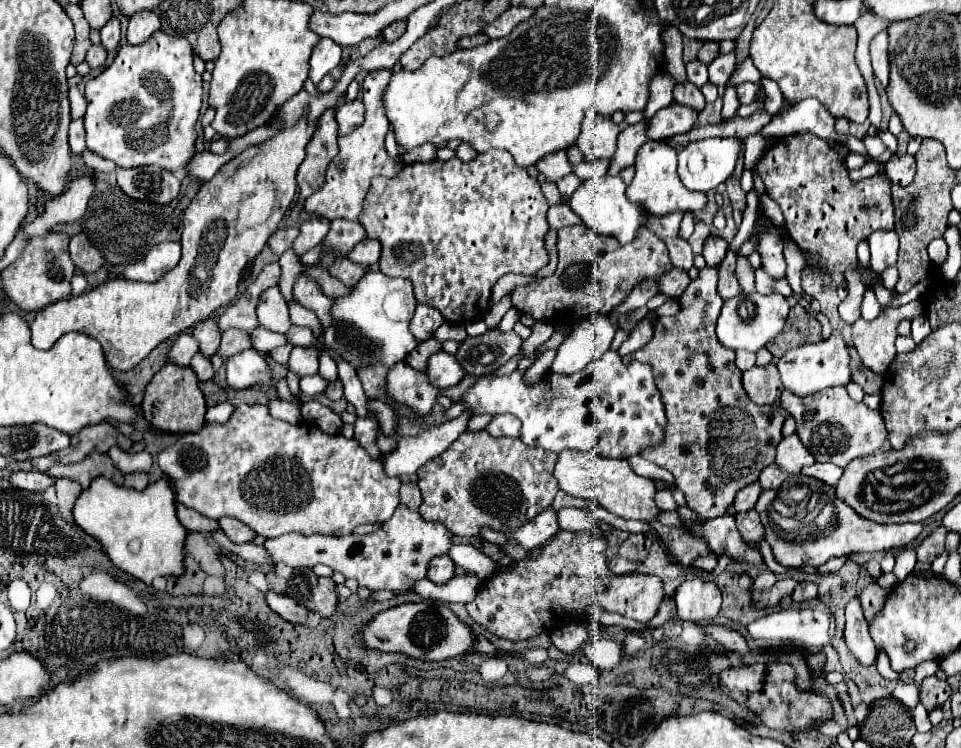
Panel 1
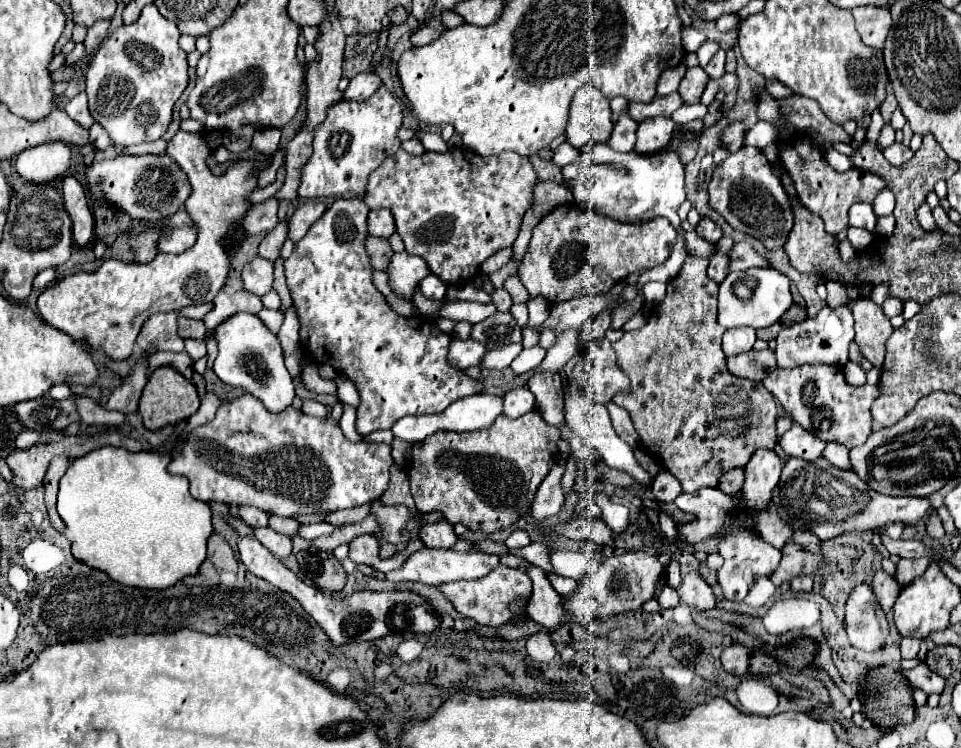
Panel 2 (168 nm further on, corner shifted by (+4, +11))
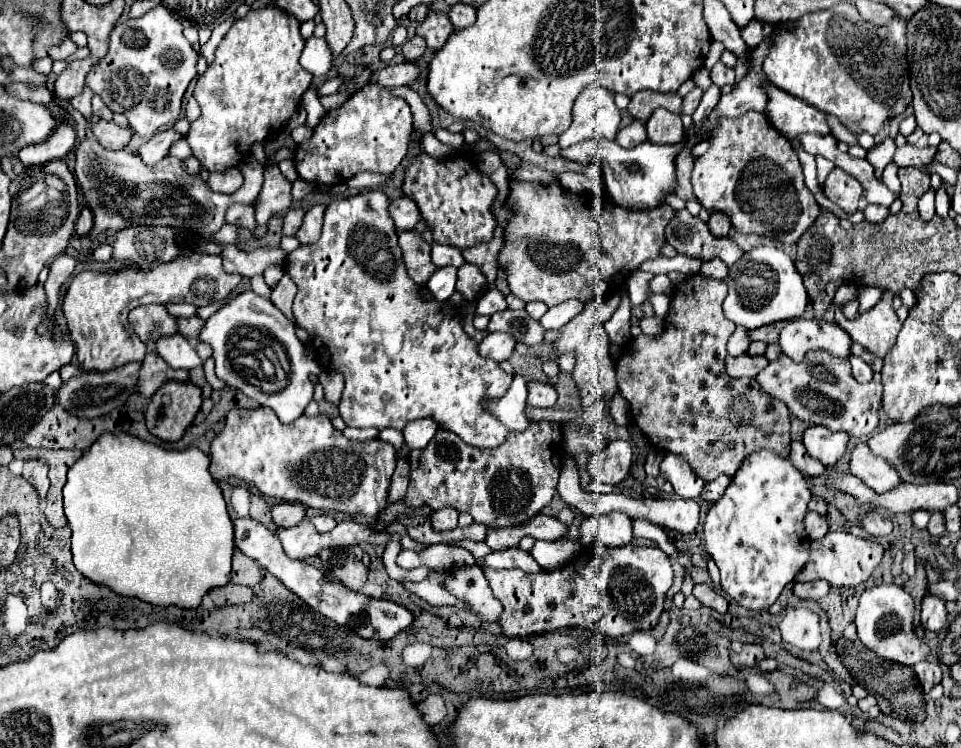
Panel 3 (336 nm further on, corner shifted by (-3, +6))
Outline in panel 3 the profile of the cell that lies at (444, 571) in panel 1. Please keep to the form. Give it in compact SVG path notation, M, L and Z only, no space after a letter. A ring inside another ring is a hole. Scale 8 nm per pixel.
M436 510L432 512L430 516L430 522L432 522L432 528L434 532L444 532L444 530L454 530L458 526L458 512L456 510Z

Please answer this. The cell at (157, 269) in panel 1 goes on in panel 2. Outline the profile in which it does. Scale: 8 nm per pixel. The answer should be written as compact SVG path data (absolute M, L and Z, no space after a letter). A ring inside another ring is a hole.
M175 227L159 239L159 253L183 253L195 245L195 241L197 233L193 227Z

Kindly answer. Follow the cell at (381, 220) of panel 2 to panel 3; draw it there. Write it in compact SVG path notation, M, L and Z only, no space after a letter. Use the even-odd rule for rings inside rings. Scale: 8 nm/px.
M396 198L392 204L390 204L390 218L394 220L394 226L396 230L412 230L416 224L418 224L418 210L414 206L414 202L410 202L410 198Z

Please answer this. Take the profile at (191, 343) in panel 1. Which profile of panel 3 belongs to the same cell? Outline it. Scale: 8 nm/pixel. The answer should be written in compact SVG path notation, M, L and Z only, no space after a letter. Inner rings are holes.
M160 304L138 306L136 310L130 312L128 320L134 332L140 336L140 340L150 348L154 348L162 336L178 334L176 318L166 310L166 306Z

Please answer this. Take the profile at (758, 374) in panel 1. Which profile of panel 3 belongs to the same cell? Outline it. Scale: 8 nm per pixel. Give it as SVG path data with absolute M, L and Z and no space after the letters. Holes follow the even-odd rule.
M744 354L744 356L728 356L726 358L726 370L732 378L744 378L744 376L750 376L750 378L756 378L770 362L766 360L766 356L750 356L750 354Z

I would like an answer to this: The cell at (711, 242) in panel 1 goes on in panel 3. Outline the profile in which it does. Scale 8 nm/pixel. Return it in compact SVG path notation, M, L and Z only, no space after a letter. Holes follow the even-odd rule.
M710 214L710 220L708 220L708 228L714 236L722 238L722 236L728 236L728 230L730 230L730 220L724 216L724 214Z

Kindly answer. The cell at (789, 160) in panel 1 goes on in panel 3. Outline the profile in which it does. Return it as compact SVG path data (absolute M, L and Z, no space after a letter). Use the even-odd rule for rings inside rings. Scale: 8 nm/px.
M834 168L824 182L824 196L834 202L846 216L858 210L862 186L858 180L848 176L842 168Z

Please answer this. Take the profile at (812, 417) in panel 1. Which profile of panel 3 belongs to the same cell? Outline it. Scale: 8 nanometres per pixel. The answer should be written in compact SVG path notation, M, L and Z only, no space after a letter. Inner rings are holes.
M814 352L814 354L806 354L802 364L796 364L796 362L790 362L790 358L786 358L782 354L776 362L770 362L770 366L766 370L762 370L762 374L758 374L756 380L760 382L760 386L766 394L782 400L788 406L788 410L802 422L824 426L830 432L842 430L850 438L858 438L858 440L866 440L878 428L878 408L882 402L882 384L874 384L874 382L858 384L852 378L850 362L846 358L834 358L832 354L826 354L826 352Z

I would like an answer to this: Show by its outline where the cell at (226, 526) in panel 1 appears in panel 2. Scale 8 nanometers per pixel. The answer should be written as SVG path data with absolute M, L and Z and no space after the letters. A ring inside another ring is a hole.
M241 505L239 507L239 515L247 521L247 525L251 527L267 527L269 525L269 513L263 513L261 509L255 509L251 505Z

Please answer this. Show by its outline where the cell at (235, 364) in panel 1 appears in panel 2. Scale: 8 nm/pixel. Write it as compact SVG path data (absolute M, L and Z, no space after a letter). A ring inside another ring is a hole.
M239 311L227 317L223 323L219 323L217 329L211 333L211 337L217 341L219 347L213 371L223 383L245 389L247 393L257 397L271 413L275 411L279 413L293 403L295 399L293 377L283 365L283 351L279 339L265 327L265 323L257 315Z

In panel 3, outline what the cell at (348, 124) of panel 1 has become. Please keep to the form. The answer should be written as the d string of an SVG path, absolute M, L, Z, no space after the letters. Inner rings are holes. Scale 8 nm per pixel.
M402 62L402 64L392 64L382 70L376 70L372 74L370 84L378 84L378 86L390 90L390 88L398 88L398 86L408 86L416 76L418 76L418 66L412 62Z

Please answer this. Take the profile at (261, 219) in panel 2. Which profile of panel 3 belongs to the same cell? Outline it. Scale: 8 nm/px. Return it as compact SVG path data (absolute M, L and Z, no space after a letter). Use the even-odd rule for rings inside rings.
M234 204L230 212L226 212L226 222L240 226L240 228L254 228L254 206L244 206L244 204Z

